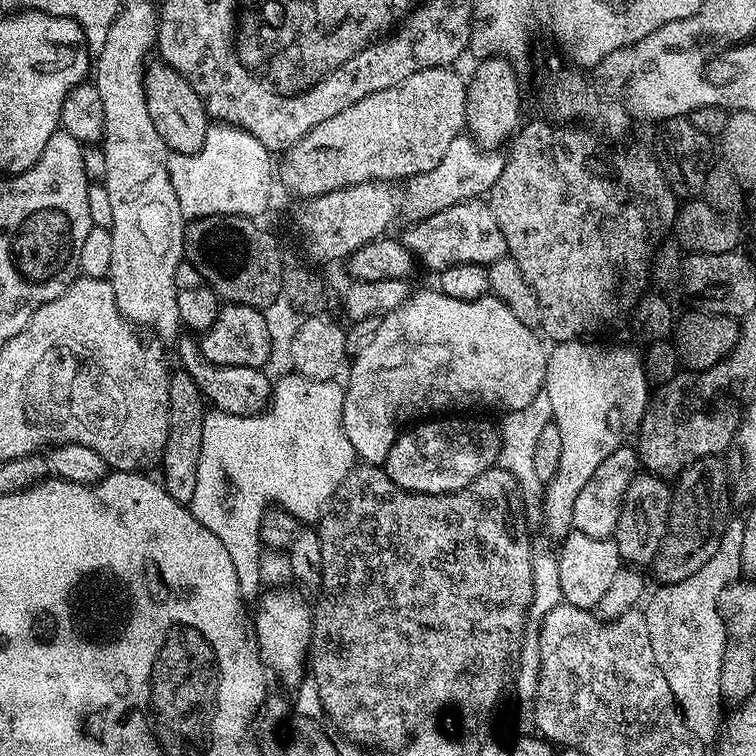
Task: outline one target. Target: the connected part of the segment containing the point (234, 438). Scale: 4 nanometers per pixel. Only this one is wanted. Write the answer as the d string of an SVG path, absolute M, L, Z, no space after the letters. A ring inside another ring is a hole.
M289 374L289 376L282 377L276 385L274 383L271 385L268 407L264 411L256 412L253 416L235 416L212 410L204 417L202 450L198 458L198 482L194 485L194 498L190 507L194 518L198 518L198 522L202 522L202 526L206 526L206 530L210 530L210 534L214 534L214 538L218 538L218 542L226 548L226 554L230 556L230 562L234 564L234 574L238 574L238 590L243 597L256 589L256 564L252 564L252 561L256 559L255 537L257 532L251 530L252 521L264 519L264 507L267 504L287 506L292 509L292 512L296 512L296 515L307 517L312 522L319 520L320 513L328 505L328 499L336 493L338 486L346 478L346 474L357 463L356 451L354 446L350 446L350 438L346 438L346 430L342 422L344 388L341 385L336 385L336 383L335 379L311 380L305 376Z

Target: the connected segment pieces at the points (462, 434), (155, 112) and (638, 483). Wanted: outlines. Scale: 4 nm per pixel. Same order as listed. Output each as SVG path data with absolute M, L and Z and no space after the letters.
M428 418L401 431L397 436L394 446L390 446L390 454L384 459L382 467L384 473L402 490L431 496L445 496L470 486L474 478L478 478L487 468L497 463L500 454L500 437L495 427L491 428L484 420L452 419L456 418Z
M152 60L144 69L143 88L150 120L169 151L182 154L197 153L205 141L210 117L204 108L203 100L189 81L164 61Z
M637 474L626 486L622 506L616 522L614 539L621 561L628 566L651 565L660 553L660 544L668 529L668 515L672 505L672 488L667 479L651 474Z

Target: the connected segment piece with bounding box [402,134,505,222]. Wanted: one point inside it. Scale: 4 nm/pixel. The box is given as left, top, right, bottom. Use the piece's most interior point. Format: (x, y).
(466, 165)

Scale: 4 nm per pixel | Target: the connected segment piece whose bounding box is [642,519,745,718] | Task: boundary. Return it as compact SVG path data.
M733 519L722 534L722 542L718 542L718 550L714 550L714 558L710 558L698 574L690 574L690 578L682 578L682 582L657 587L657 592L647 597L648 605L646 600L642 608L650 646L654 646L656 665L660 667L674 694L676 706L685 718L691 717L692 700L704 704L721 695L720 671L726 632L724 623L720 621L718 603L725 586L741 579L744 525L743 519Z

